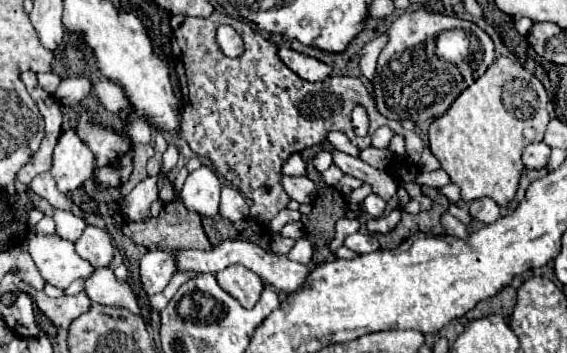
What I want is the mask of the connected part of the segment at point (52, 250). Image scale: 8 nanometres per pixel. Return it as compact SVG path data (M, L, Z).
M30 231L26 245L44 281L54 287L66 289L72 281L80 277L88 279L94 273L92 265L88 265L88 261L76 253L74 243L58 237L56 233L38 235Z

